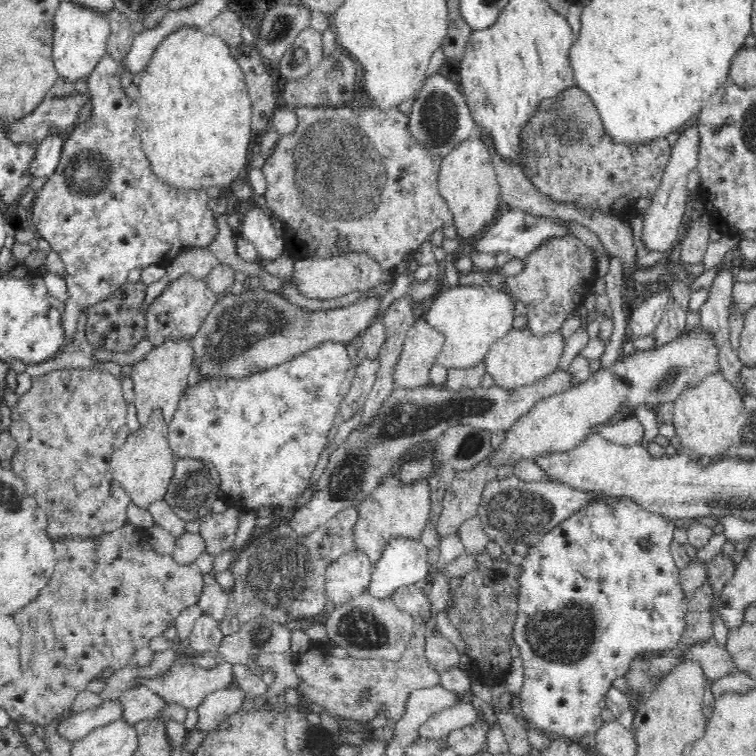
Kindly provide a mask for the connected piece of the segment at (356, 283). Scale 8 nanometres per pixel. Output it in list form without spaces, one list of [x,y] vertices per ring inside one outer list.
[[[346,250],[344,254],[330,256],[306,256],[295,260],[295,273],[292,279],[296,281],[302,294],[314,298],[336,298],[343,294],[350,294],[356,290],[367,290],[376,284],[386,282],[391,274],[383,268],[381,262],[369,250]]]

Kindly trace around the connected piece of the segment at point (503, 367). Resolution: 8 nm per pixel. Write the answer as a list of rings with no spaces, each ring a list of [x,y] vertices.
[[[529,326],[522,329],[513,328],[502,338],[492,342],[484,360],[487,373],[493,377],[496,386],[499,387],[506,389],[531,387],[538,380],[559,370],[558,364],[566,348],[566,340],[560,328],[547,331],[546,334],[537,334],[537,331]]]

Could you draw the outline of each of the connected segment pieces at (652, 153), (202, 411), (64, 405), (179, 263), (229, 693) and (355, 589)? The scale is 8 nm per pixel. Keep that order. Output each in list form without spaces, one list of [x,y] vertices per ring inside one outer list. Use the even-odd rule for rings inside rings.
[[[574,80],[555,96],[542,100],[536,110],[518,128],[514,156],[527,181],[542,196],[559,204],[574,205],[582,212],[602,213],[626,221],[639,213],[640,208],[660,190],[671,157],[671,147],[665,136],[648,138],[647,142],[620,142],[606,130],[594,99]]]
[[[323,339],[322,342],[315,343],[310,350],[296,354],[292,359],[287,359],[286,362],[275,363],[266,367],[251,367],[246,372],[246,375],[234,376],[222,375],[221,371],[202,371],[200,376],[202,378],[194,384],[187,384],[182,392],[176,411],[173,413],[172,419],[167,422],[167,440],[176,458],[209,460],[214,464],[221,477],[221,490],[219,491],[221,497],[234,498],[236,502],[240,502],[248,510],[267,511],[271,509],[272,504],[281,506],[291,503],[290,500],[294,501],[294,498],[298,497],[308,487],[312,471],[328,442],[328,433],[333,427],[341,402],[346,397],[353,382],[355,367],[352,364],[352,358],[346,351],[346,343],[338,342],[337,339]]]
[[[61,369],[53,370],[44,374],[43,376],[36,376],[33,378],[34,386],[28,394],[19,398],[19,402],[11,409],[12,425],[10,425],[10,432],[12,437],[18,443],[18,448],[14,452],[14,456],[10,458],[12,470],[24,481],[26,492],[32,495],[37,505],[46,514],[47,517],[47,533],[53,539],[63,537],[75,538],[95,538],[115,531],[118,527],[124,526],[127,523],[127,511],[131,503],[131,496],[127,490],[113,477],[110,472],[110,458],[115,451],[119,451],[123,442],[127,438],[127,406],[126,394],[123,394],[121,388],[121,380],[112,376],[107,371],[100,372],[98,369]]]
[[[194,246],[177,254],[164,269],[165,275],[170,280],[186,273],[202,279],[210,270],[218,266],[222,265],[209,247]]]
[[[232,686],[206,696],[197,708],[198,720],[191,729],[192,732],[200,732],[200,734],[212,732],[222,720],[226,720],[230,714],[240,710],[244,696],[244,692],[240,691],[238,686]]]
[[[357,546],[340,555],[325,572],[325,592],[334,603],[352,598],[368,587],[373,562]]]

